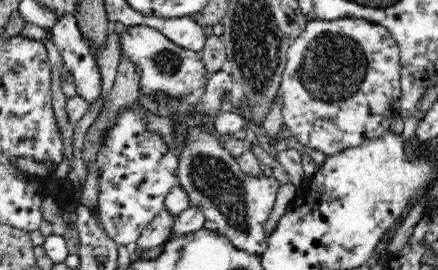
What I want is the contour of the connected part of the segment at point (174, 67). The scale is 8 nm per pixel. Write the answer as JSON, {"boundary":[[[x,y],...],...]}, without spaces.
{"boundary":[[[127,27],[119,40],[121,52],[125,52],[140,70],[141,92],[144,94],[164,92],[182,98],[205,86],[205,64],[199,52],[186,50],[174,44],[167,36],[150,27]]]}

